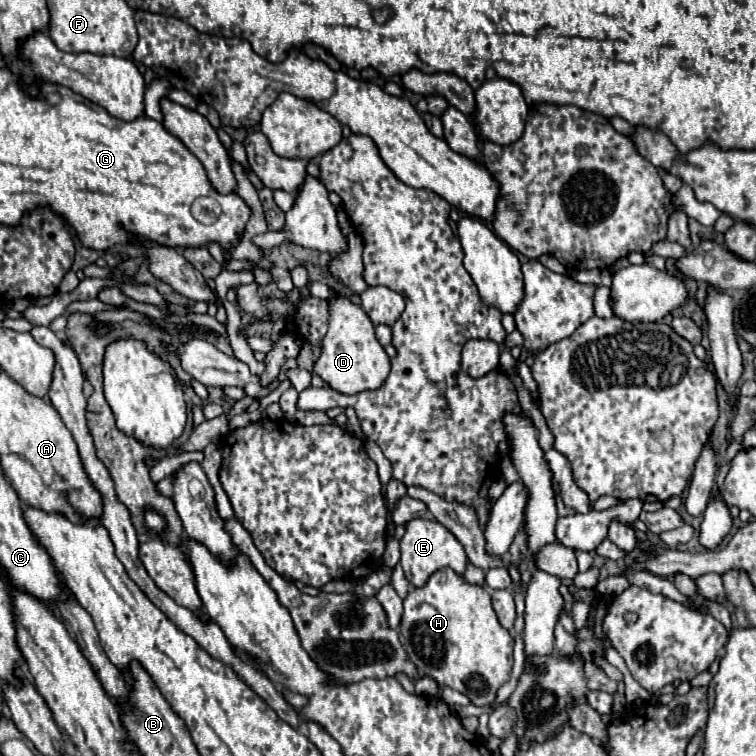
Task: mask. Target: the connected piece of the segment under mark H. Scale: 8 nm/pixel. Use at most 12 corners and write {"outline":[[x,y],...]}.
{"outline":[[452,568],[404,598],[422,674],[492,704],[514,638],[490,592]]}

